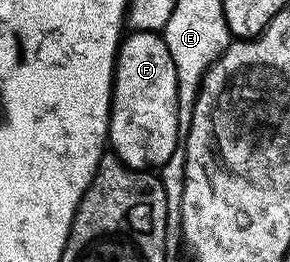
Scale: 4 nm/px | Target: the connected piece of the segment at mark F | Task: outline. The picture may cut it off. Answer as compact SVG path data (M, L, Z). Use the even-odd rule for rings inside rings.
M131 31L118 46L118 58L114 62L114 87L110 94L110 130L108 133L108 144L113 155L122 160L129 168L139 170L158 170L163 164L168 162L172 152L178 147L177 142L177 74L176 66L173 65L172 57L168 52L163 37L156 32L136 32Z

